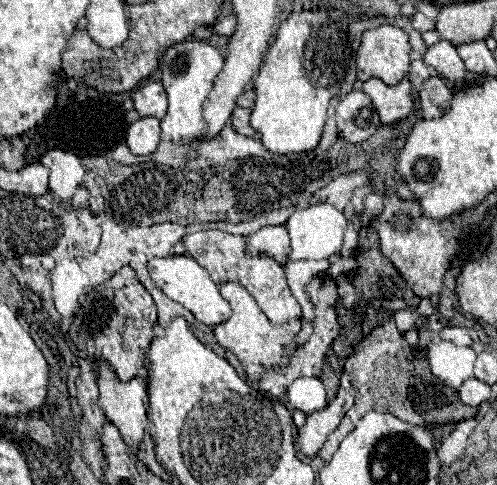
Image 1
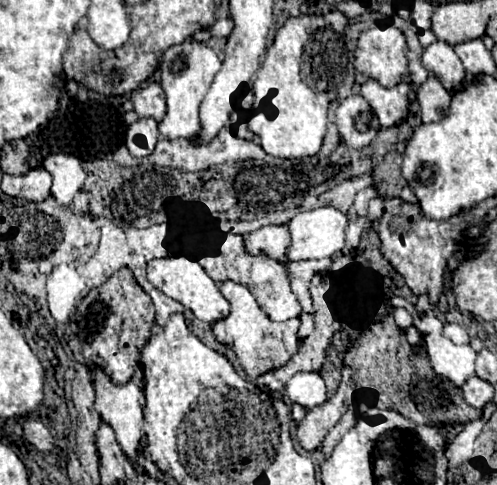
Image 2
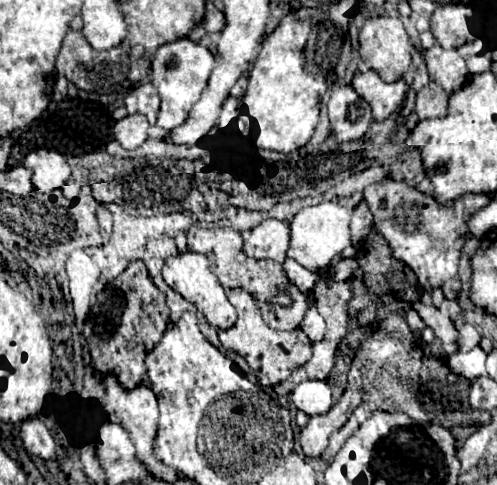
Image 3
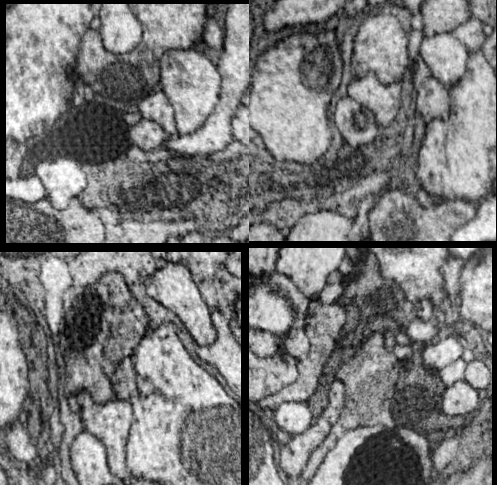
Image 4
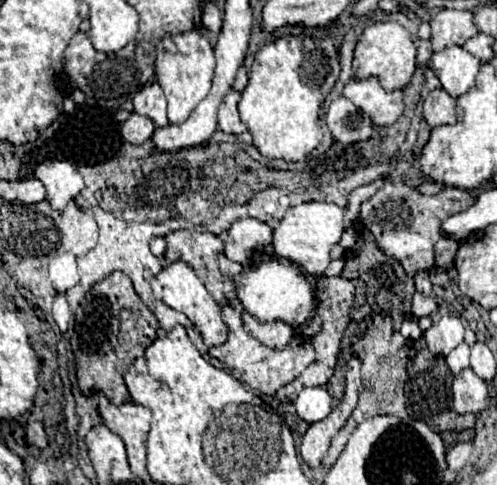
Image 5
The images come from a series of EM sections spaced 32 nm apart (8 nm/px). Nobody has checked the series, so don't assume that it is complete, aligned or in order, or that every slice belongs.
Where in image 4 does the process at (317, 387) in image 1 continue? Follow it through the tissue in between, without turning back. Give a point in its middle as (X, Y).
(294, 418)

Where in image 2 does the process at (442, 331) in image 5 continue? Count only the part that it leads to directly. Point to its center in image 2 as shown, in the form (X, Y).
(457, 334)

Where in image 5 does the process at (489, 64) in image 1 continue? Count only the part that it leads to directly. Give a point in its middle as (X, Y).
(482, 47)

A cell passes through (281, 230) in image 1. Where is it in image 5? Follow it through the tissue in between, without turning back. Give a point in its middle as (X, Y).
(246, 237)

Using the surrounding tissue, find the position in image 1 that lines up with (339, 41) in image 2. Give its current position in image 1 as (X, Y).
(342, 38)

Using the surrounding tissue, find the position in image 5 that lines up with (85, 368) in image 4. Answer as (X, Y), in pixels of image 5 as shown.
(98, 366)

